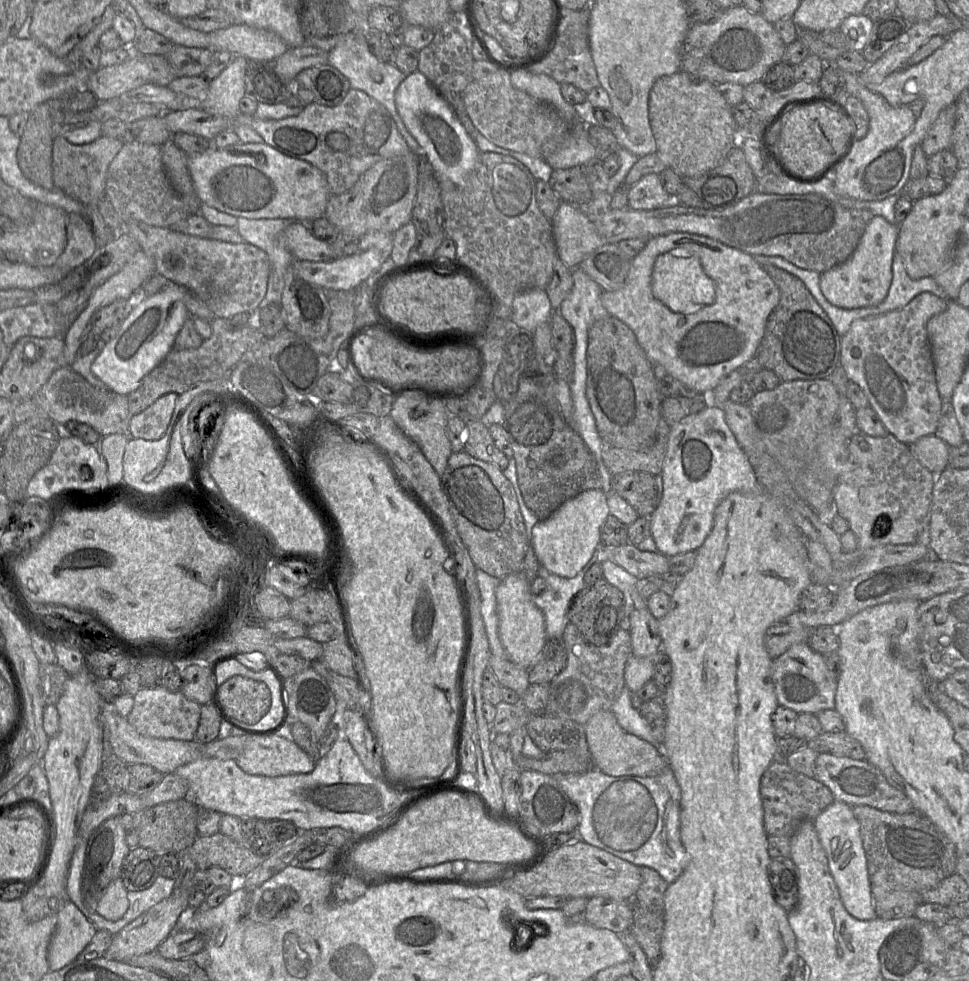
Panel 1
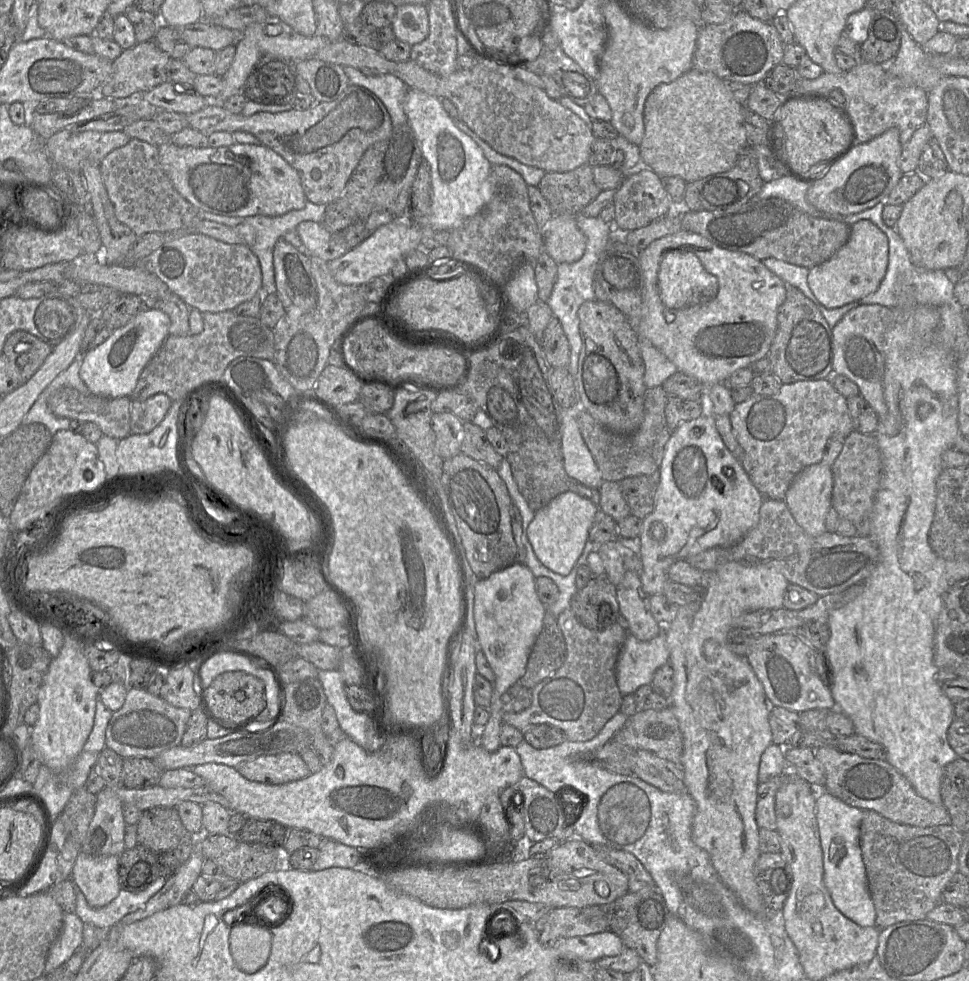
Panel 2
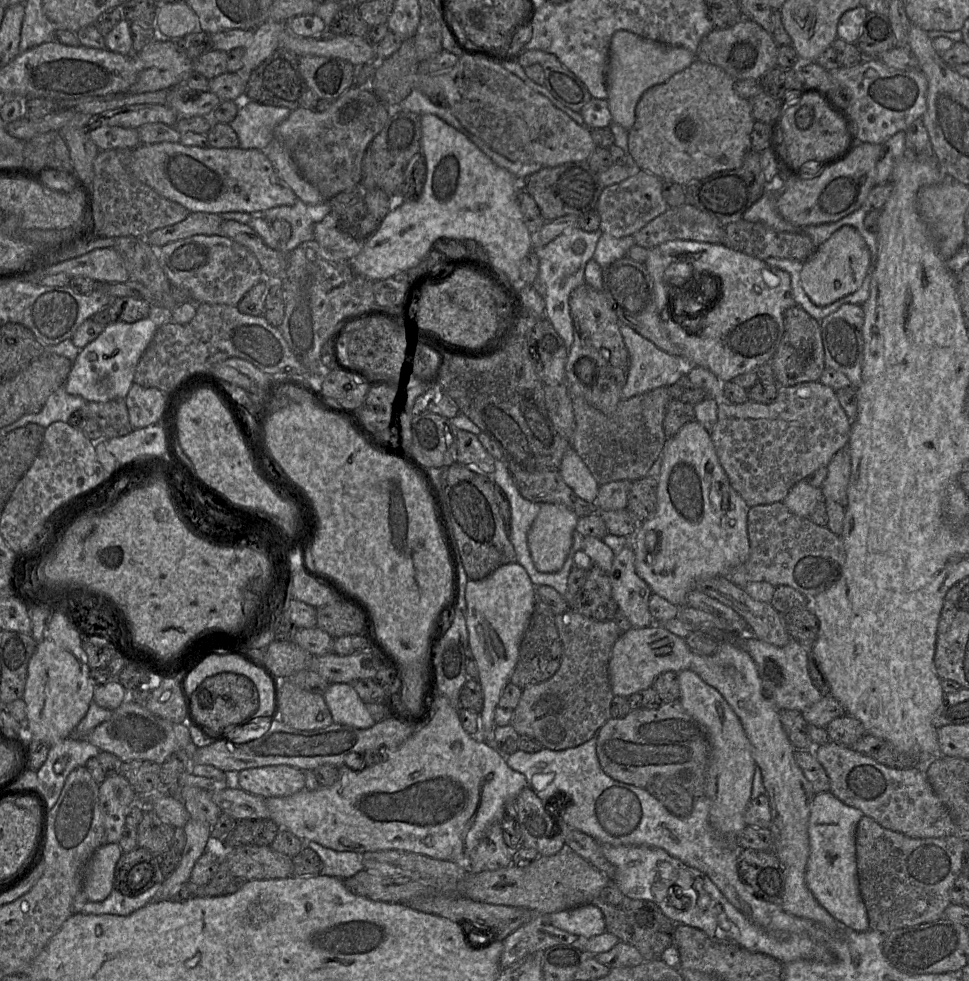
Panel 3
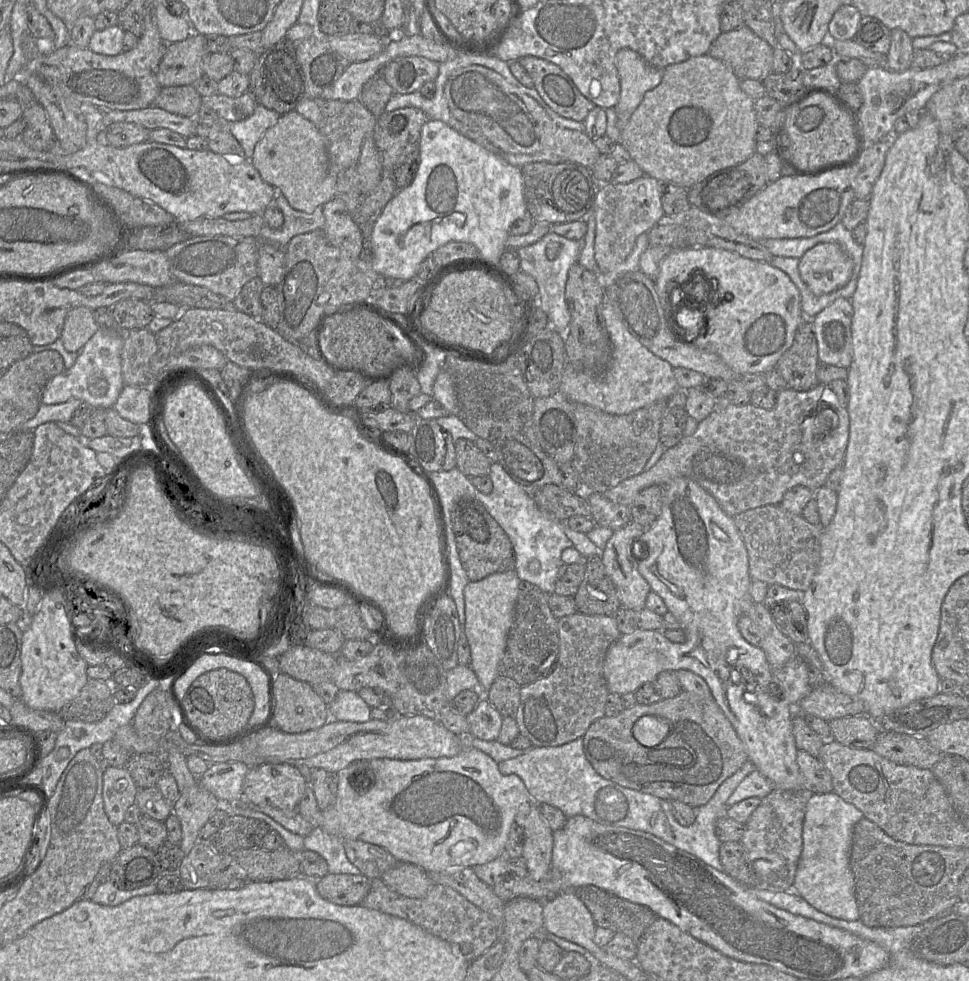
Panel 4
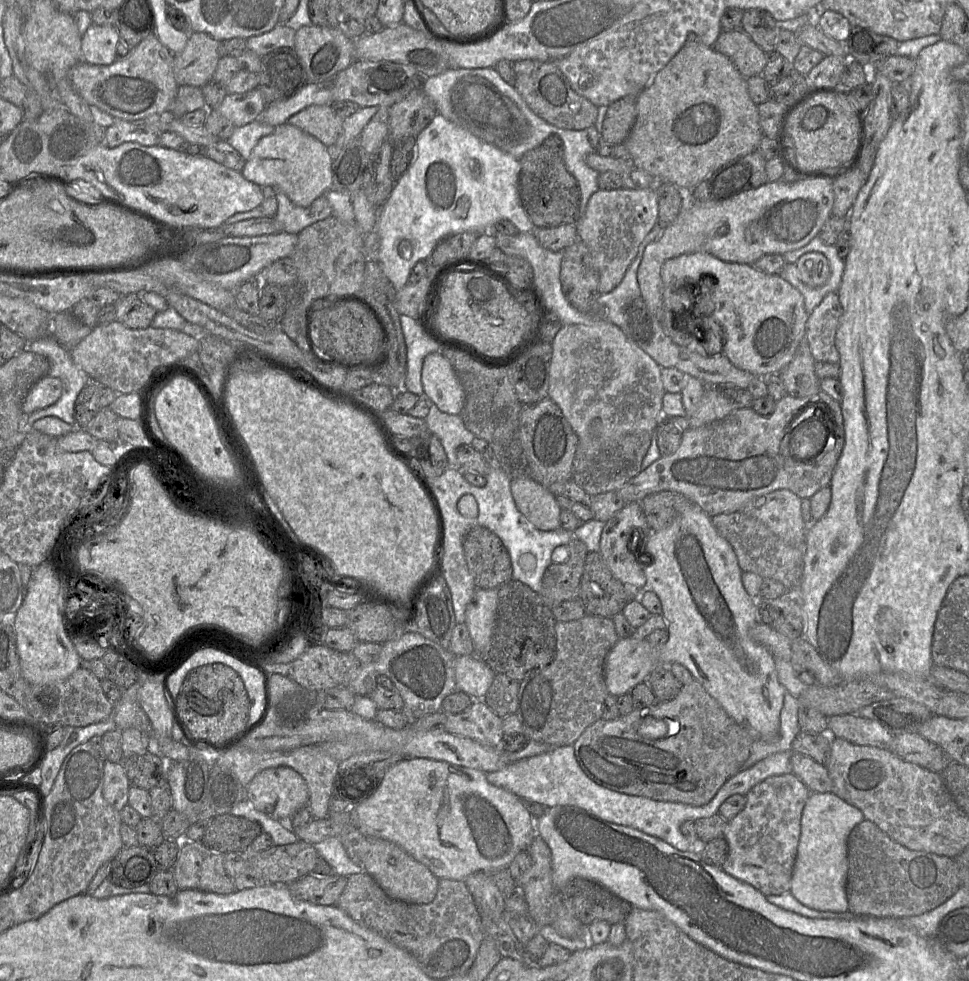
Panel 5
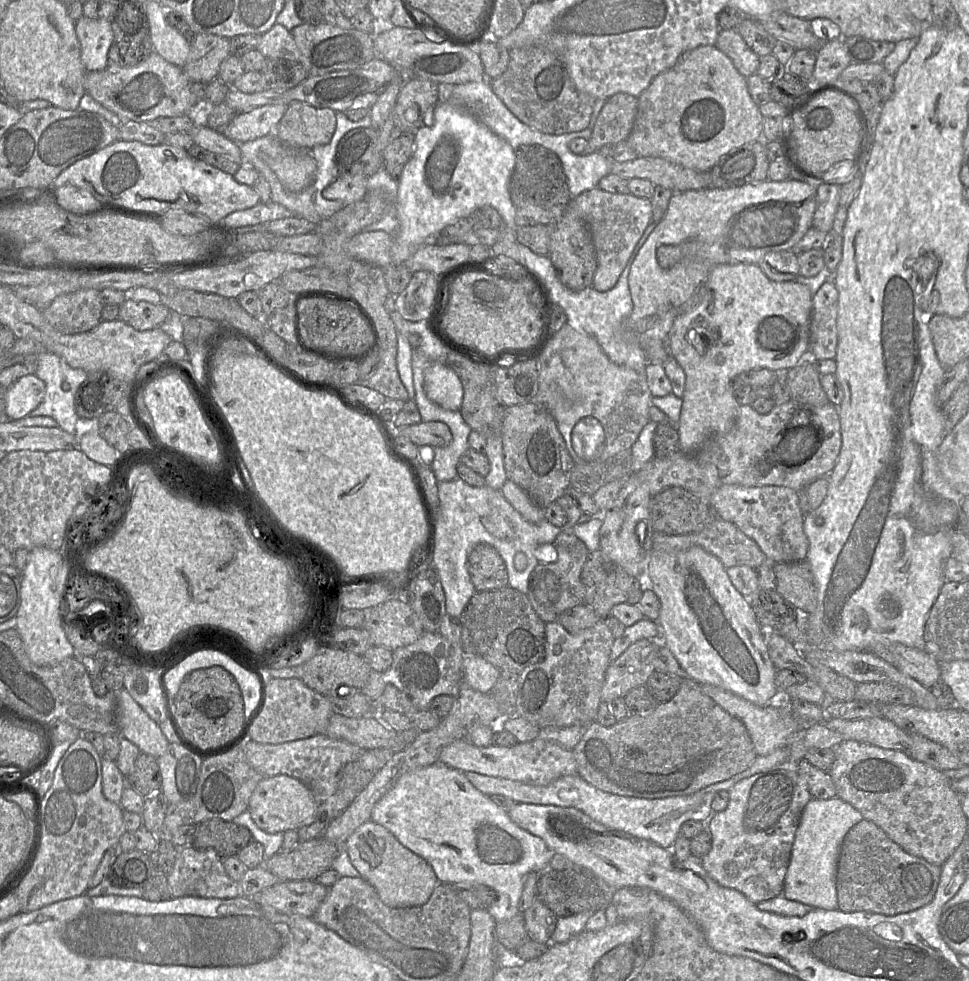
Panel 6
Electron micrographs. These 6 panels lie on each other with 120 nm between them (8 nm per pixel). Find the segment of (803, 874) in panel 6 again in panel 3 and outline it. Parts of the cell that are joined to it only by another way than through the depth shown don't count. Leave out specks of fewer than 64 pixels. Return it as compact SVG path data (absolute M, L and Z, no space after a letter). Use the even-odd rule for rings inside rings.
M830 791L815 793L809 815L810 853L805 882L820 905L842 926L857 932L869 930L867 909L859 889L856 828L863 812L839 800Z

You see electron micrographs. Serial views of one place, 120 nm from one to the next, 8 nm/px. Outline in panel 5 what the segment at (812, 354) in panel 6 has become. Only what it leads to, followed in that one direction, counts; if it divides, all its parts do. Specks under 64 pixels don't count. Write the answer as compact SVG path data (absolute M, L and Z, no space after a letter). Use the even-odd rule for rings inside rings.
M830 292L808 315L805 338L816 362L839 363L835 334L841 313L837 293Z

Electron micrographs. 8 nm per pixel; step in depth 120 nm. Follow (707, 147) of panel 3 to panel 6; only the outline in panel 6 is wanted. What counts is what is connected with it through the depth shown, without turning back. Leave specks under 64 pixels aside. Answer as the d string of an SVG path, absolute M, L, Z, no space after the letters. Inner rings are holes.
M715 45L699 46L681 55L670 69L657 75L638 97L638 108L628 144L638 157L658 157L700 172L710 171L730 150L762 139L762 117L751 98L747 78Z

